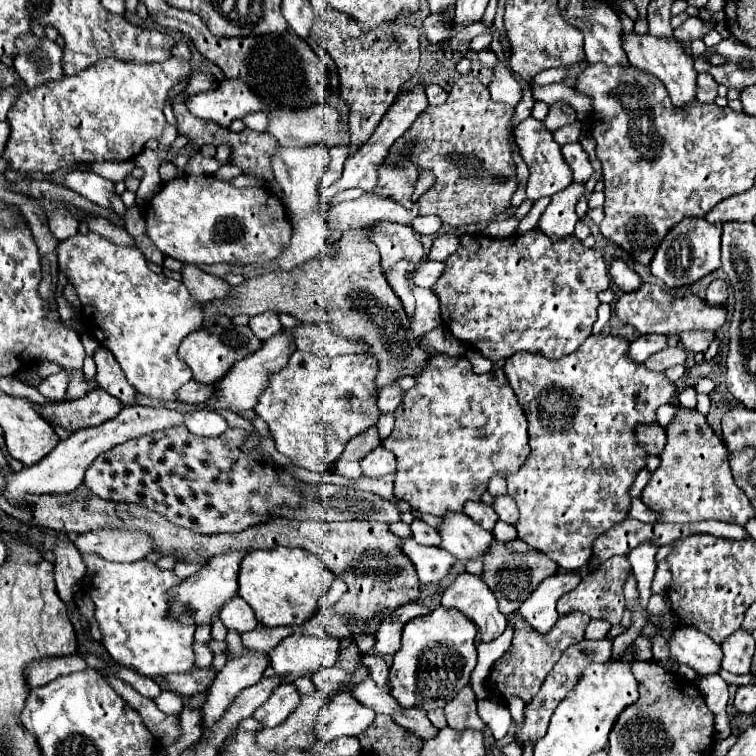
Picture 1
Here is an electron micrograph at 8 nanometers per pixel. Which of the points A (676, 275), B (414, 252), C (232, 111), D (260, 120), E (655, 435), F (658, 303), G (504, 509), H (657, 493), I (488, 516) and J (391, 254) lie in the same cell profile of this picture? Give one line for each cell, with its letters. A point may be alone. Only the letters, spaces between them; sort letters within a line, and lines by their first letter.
A
B J
C
D
E
F
G
H
I

